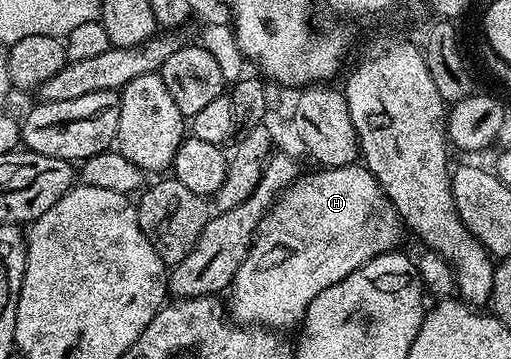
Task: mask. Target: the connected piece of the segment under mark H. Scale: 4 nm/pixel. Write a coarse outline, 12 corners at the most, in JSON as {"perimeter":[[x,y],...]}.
{"perimeter":[[364,165],[314,169],[262,219],[235,324],[301,324],[398,244]]}

